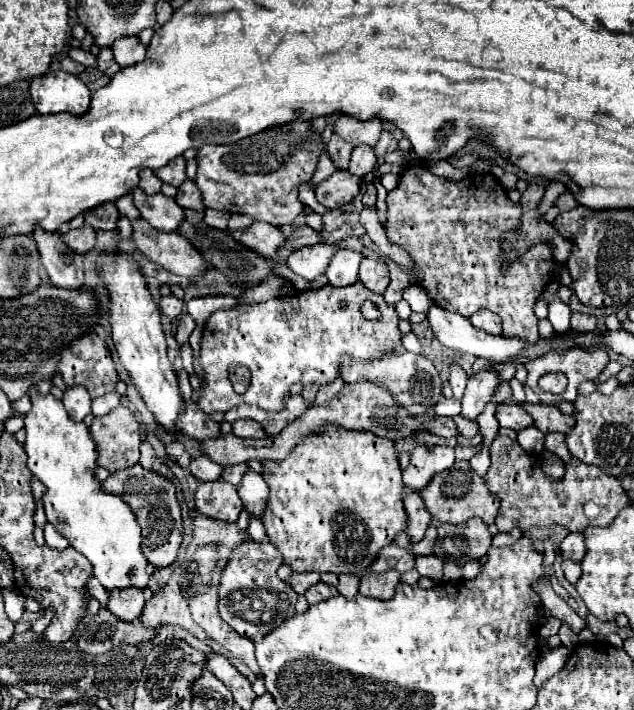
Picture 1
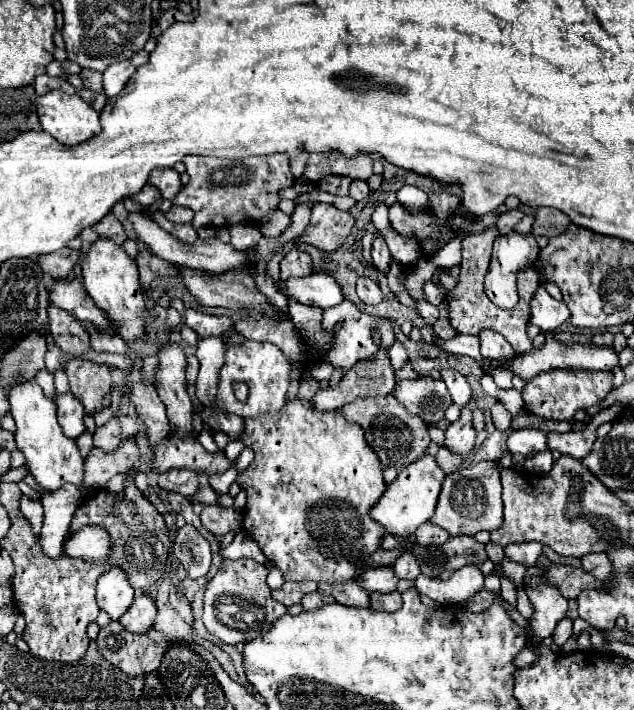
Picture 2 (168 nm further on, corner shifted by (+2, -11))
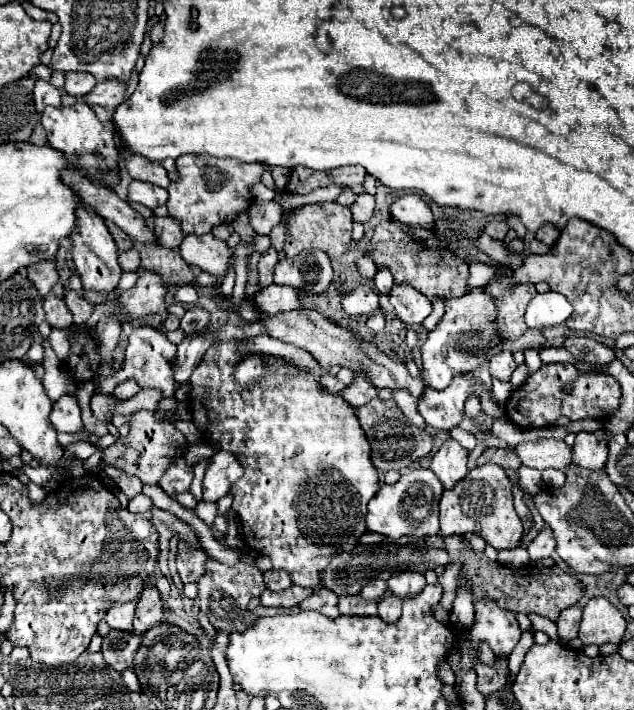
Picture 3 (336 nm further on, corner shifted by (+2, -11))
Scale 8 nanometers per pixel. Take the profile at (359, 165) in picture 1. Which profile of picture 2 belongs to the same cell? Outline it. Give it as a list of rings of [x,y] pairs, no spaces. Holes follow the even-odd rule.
[[[354,180],[350,184],[350,196],[358,202],[364,200],[368,196],[368,192],[370,192],[370,188],[368,188],[368,182],[364,182],[364,180]]]

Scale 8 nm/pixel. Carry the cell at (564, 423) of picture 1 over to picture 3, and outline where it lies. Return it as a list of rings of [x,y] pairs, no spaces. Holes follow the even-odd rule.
[[[592,432],[576,434],[576,444],[572,452],[574,452],[574,462],[580,468],[596,472],[596,470],[604,470],[606,466],[606,456],[608,456],[606,442],[598,440]]]

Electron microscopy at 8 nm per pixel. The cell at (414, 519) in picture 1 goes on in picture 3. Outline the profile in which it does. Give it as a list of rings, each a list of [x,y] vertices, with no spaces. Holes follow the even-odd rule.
[[[398,572],[386,584],[394,596],[406,600],[406,596],[418,596],[418,592],[422,592],[422,588],[426,586],[426,580],[424,574],[418,572]]]

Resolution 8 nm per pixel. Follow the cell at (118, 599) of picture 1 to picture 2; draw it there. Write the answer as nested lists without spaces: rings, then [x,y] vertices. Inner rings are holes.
[[[142,594],[142,596],[134,598],[128,612],[120,618],[120,624],[128,632],[144,634],[144,632],[148,632],[148,628],[152,628],[154,618],[156,618],[156,604],[154,604],[154,600],[150,596]]]

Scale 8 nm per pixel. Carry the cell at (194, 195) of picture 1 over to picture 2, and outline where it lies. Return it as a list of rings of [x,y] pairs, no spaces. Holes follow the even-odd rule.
[[[172,206],[172,208],[166,212],[166,218],[168,218],[168,220],[172,220],[172,222],[192,222],[194,214],[190,212],[190,208]]]

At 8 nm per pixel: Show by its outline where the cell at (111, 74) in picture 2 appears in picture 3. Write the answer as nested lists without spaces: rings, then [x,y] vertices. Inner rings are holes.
[[[104,80],[104,82],[98,82],[94,86],[94,90],[84,96],[84,102],[88,106],[100,104],[100,106],[112,110],[124,100],[124,94],[126,94],[126,88],[118,80]]]

